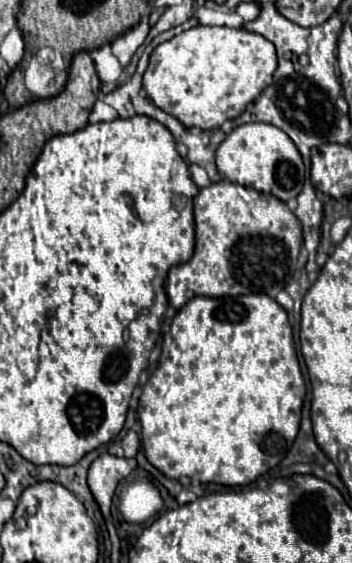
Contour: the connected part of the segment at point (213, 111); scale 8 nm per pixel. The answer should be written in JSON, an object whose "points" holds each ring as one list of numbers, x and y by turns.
{"points":[[195,26,173,36,171,40,159,44,153,50,149,66,143,74,143,88,157,108,175,116,185,128,213,130,219,128,225,120,237,118,245,110,245,106,253,102,269,86,275,68,275,46,261,34,225,26]]}

